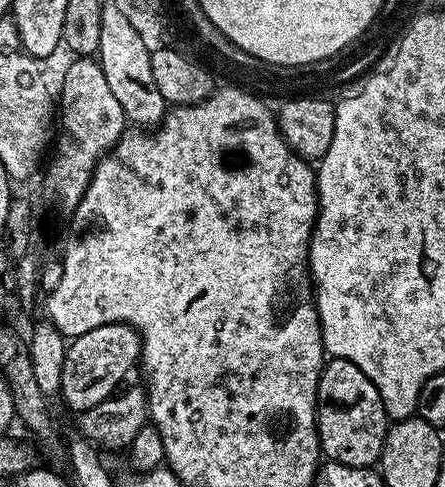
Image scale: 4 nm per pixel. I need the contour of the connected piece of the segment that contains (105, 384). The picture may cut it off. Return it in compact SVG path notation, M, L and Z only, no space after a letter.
M104 324L95 326L95 330L87 330L87 334L74 336L65 350L60 399L65 400L74 414L91 410L110 399L126 383L125 375L140 359L141 334L130 324Z

